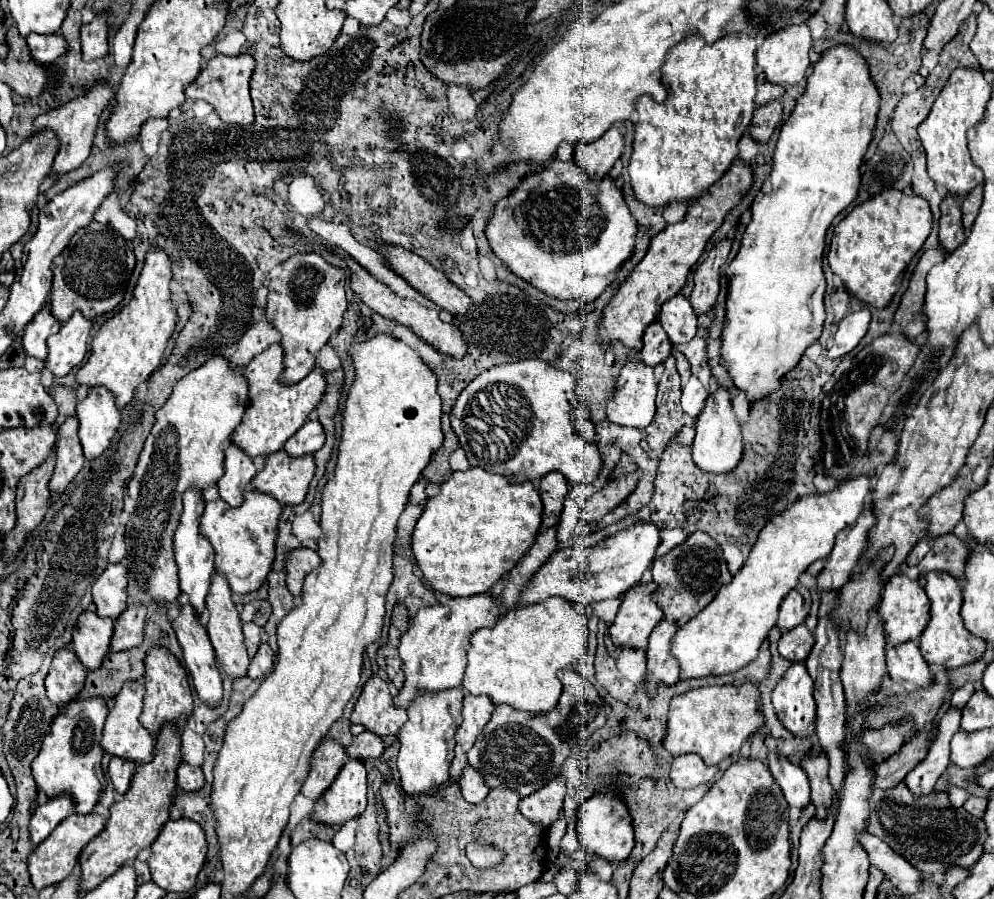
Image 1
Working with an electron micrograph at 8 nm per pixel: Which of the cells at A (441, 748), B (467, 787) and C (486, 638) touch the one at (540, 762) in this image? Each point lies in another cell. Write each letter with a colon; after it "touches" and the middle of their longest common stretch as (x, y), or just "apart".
A: apart
B: touches (481, 776)
C: touches (544, 711)

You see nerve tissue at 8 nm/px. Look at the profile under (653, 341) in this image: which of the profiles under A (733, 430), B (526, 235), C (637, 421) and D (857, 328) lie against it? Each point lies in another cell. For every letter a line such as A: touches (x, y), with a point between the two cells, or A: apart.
A: apart
B: apart
C: touches (644, 361)
D: apart

